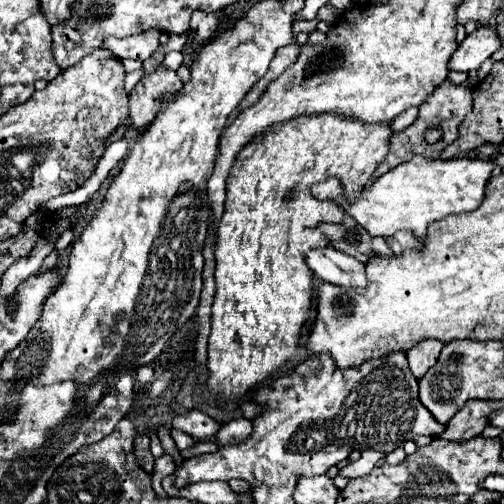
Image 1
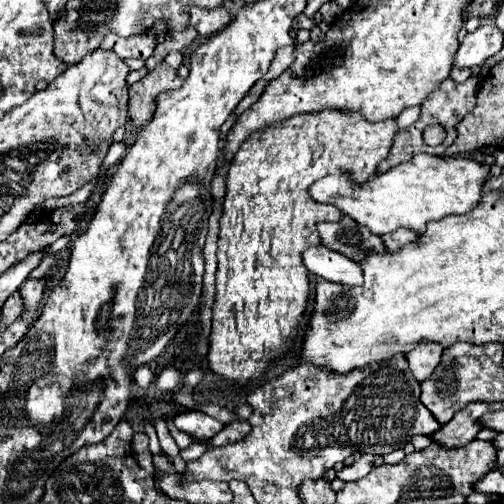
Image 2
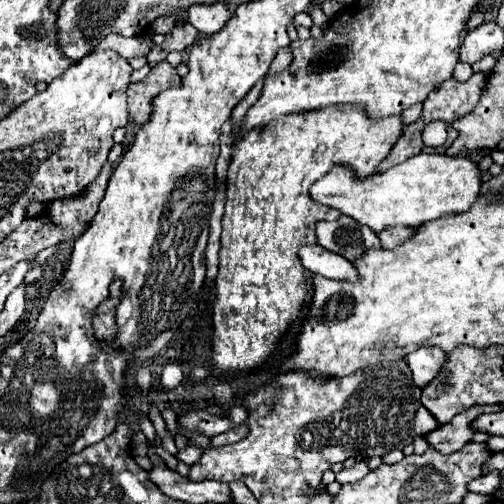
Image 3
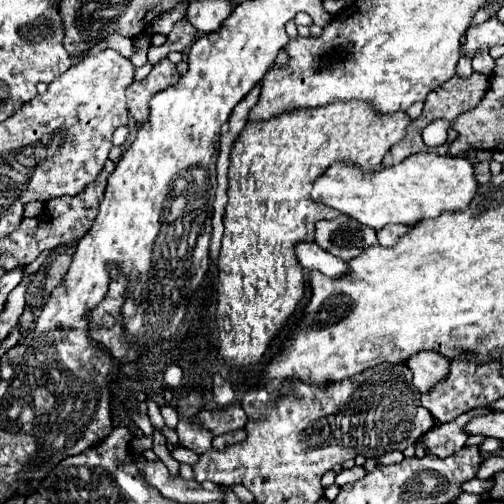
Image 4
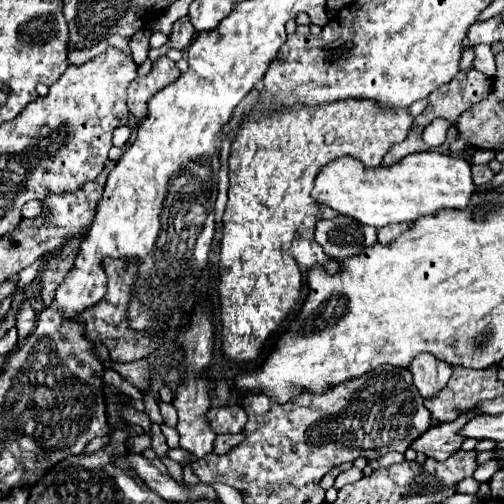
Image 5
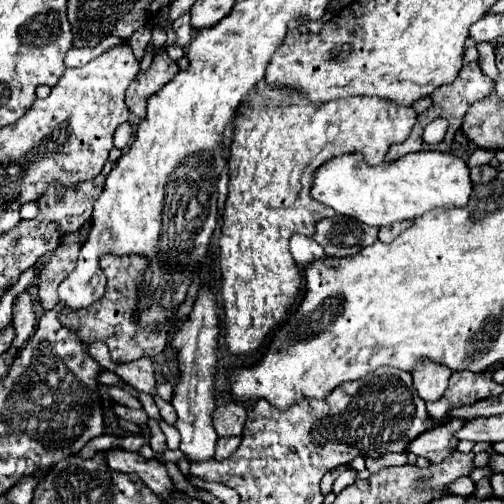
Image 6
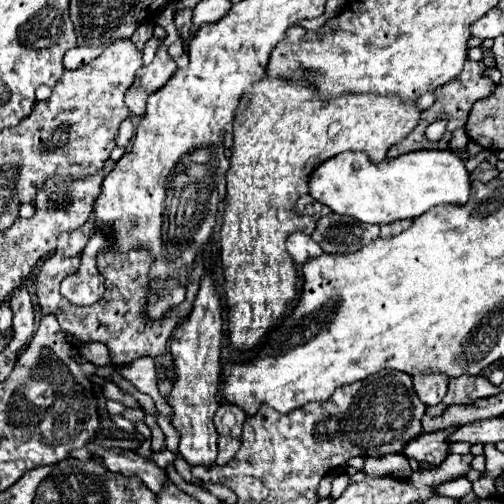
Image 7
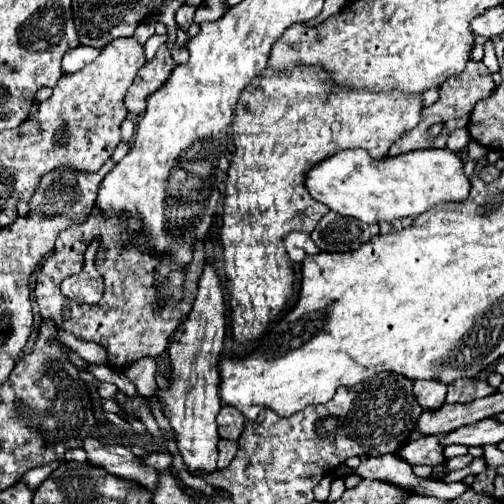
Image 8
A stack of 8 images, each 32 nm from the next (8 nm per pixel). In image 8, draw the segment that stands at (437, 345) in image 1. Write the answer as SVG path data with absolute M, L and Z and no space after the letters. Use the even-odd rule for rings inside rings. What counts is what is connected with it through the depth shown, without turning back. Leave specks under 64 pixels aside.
M418 380L414 382L414 396L422 410L436 410L446 400L446 386L436 380Z

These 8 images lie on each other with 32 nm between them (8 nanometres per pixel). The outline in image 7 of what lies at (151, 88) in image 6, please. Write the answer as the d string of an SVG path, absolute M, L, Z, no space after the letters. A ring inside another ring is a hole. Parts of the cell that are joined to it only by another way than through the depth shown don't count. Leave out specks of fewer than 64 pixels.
M160 44L154 60L148 66L142 66L136 74L134 84L126 92L126 106L132 114L144 116L146 112L146 98L154 94L158 88L162 88L172 74L176 72L176 62L168 54L168 46Z

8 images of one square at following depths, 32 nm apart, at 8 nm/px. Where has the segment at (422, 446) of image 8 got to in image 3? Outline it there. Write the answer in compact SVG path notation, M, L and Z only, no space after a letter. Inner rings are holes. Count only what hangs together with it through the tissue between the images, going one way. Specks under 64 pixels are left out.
M474 406L468 408L466 412L460 412L454 420L450 420L444 426L438 426L436 430L428 432L426 442L436 448L436 452L440 454L452 454L458 452L464 444L468 444L468 440L472 438L472 430L470 430L470 422L474 418L478 418L484 412L494 412L498 410L498 406Z

